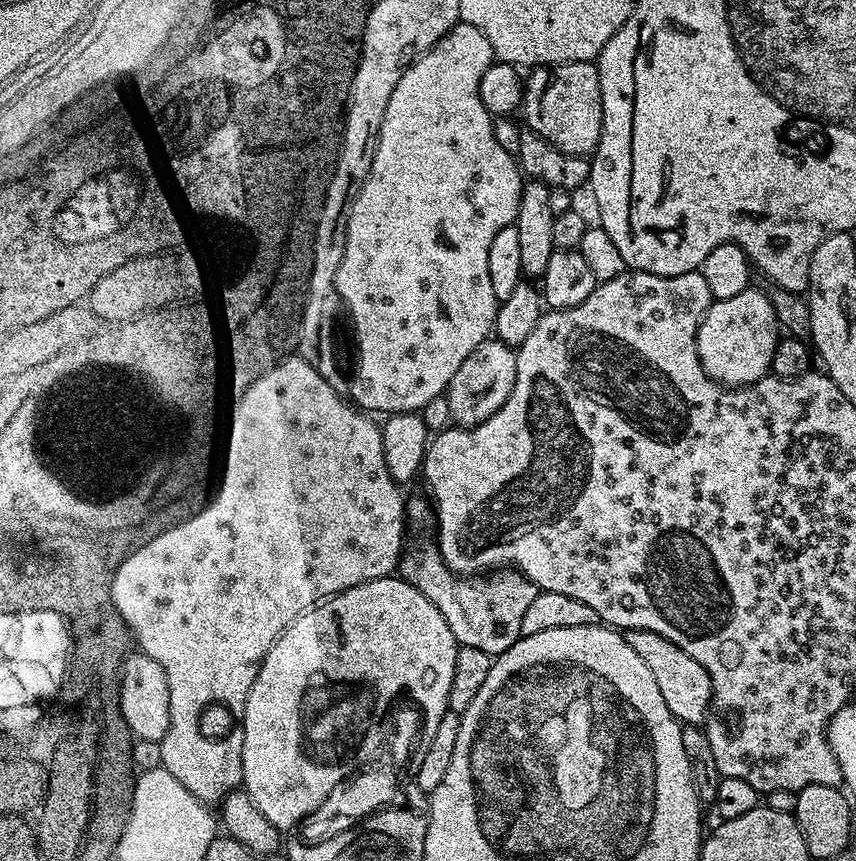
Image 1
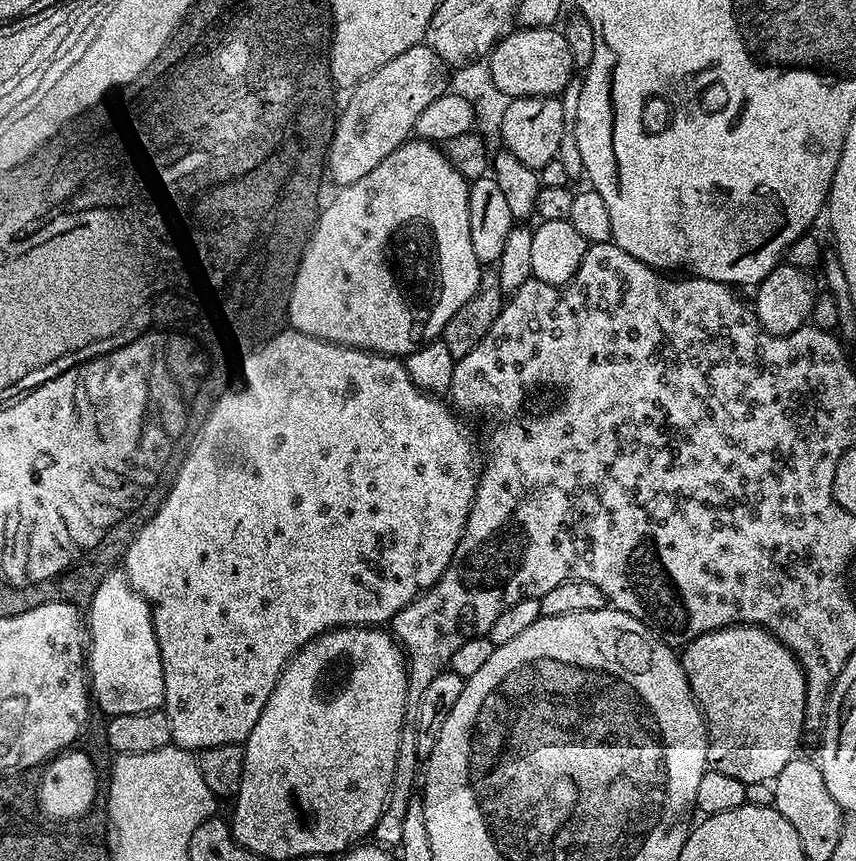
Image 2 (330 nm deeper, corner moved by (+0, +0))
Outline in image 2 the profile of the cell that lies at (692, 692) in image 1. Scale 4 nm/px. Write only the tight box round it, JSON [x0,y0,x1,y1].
[682,626,808,782]

